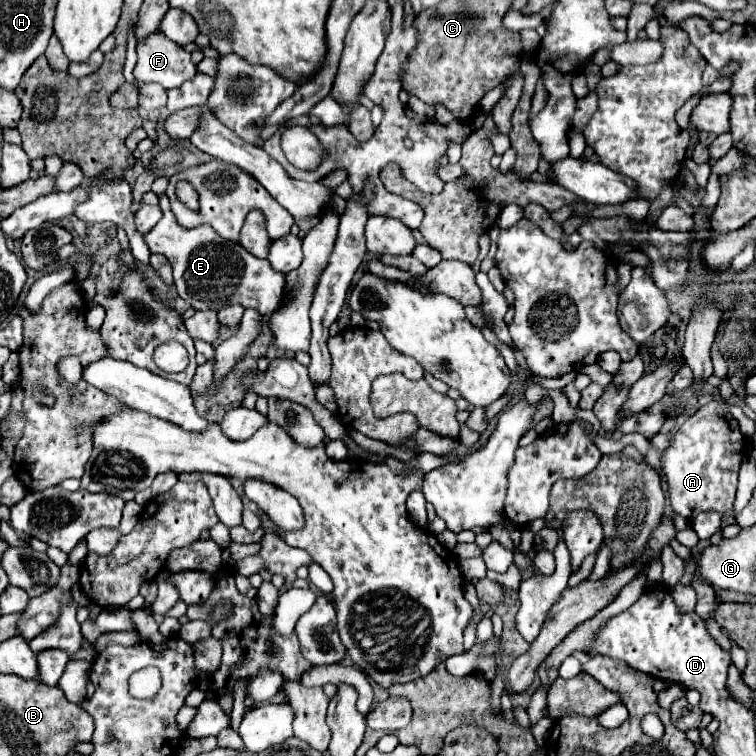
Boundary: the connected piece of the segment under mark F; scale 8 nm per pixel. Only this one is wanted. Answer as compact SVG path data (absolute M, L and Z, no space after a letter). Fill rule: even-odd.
M162 32L146 36L138 44L136 52L138 62L134 68L134 78L140 84L156 82L170 90L182 86L198 74L196 66L190 62L190 52L170 42Z

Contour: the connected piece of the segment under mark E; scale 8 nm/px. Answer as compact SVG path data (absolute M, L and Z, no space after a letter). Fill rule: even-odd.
M166 194L159 197L163 216L160 222L144 236L150 252L168 258L174 270L174 284L180 294L196 310L220 310L230 304L254 308L256 312L270 316L282 302L282 290L286 286L286 274L276 272L268 260L260 260L248 254L240 244L220 238L210 226L182 228L172 214L170 200Z

